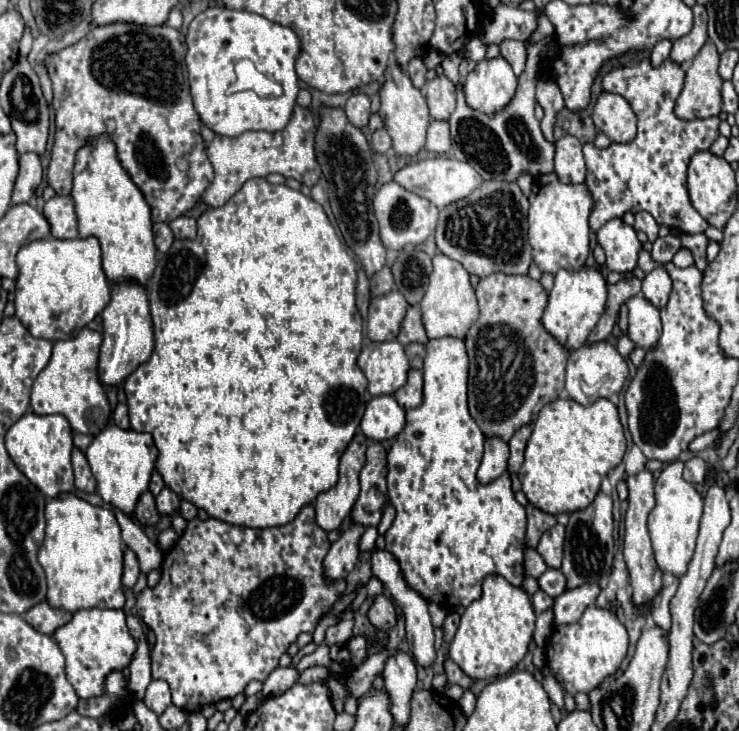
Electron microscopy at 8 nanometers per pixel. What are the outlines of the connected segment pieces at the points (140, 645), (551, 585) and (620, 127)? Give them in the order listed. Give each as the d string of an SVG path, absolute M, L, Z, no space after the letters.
M128 616L128 628L136 640L136 652L128 666L128 688L138 700L142 700L144 692L152 680L150 678L150 646L144 636L142 624L136 616Z
M548 568L548 570L538 578L538 584L540 584L540 590L544 590L548 596L556 598L556 596L560 596L560 594L566 590L566 576L562 574L562 570Z
M602 92L594 106L594 124L612 142L632 142L636 136L636 114L630 104L610 92Z

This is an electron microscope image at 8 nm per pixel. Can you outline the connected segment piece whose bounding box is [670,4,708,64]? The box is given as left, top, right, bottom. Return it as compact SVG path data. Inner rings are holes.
M696 4L694 8L694 28L688 36L682 36L674 42L672 46L672 52L670 52L670 60L676 62L676 64L686 64L690 62L698 50L704 46L704 42L708 40L708 34L706 34L706 8Z

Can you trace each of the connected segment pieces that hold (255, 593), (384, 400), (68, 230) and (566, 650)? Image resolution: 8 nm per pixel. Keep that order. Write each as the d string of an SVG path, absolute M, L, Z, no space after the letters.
M306 504L292 522L274 528L234 526L216 518L188 522L180 540L164 554L160 582L136 596L140 618L156 634L152 678L170 684L174 706L184 712L200 712L208 704L234 698L244 692L248 682L264 682L300 632L314 632L318 620L346 590L346 582L328 582L324 578L322 560L328 548L330 542L314 520L312 504Z
M376 396L368 402L366 412L362 416L360 428L366 438L374 442L382 442L394 438L404 428L406 418L404 410L396 404L394 396Z
M54 196L44 204L44 216L54 238L78 238L74 202L70 196Z
M592 604L584 610L578 622L554 628L546 644L546 666L566 694L588 694L606 678L616 674L622 660L626 658L626 650L628 634L624 624L612 612L604 612L602 608L596 608Z

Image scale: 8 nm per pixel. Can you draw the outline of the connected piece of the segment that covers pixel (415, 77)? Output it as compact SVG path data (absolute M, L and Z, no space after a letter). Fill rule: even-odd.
M414 58L414 60L408 64L408 72L406 72L406 74L410 76L412 84L422 90L422 86L426 84L426 66L424 66L422 58Z

